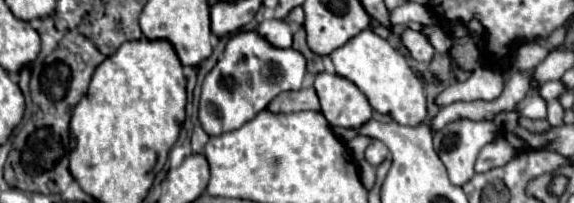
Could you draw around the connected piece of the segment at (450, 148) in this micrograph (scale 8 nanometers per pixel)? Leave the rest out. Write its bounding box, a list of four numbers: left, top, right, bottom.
[434,119,498,185]

